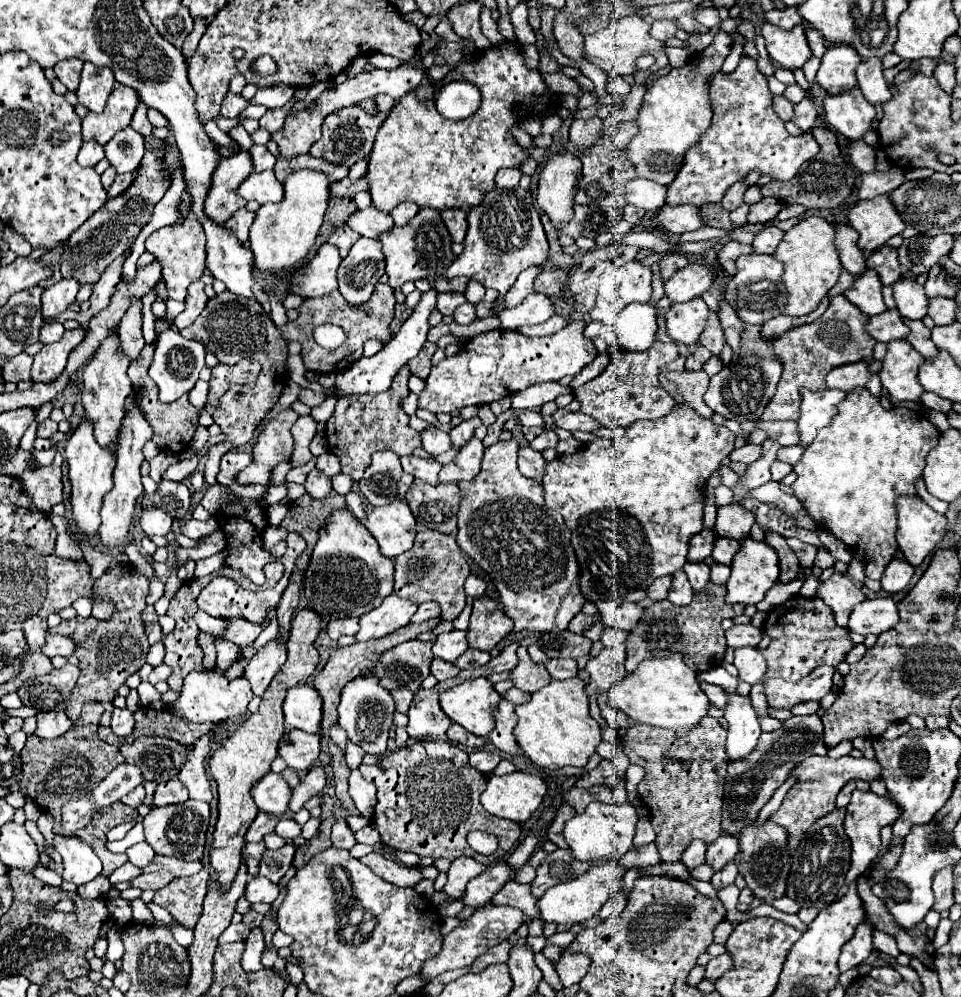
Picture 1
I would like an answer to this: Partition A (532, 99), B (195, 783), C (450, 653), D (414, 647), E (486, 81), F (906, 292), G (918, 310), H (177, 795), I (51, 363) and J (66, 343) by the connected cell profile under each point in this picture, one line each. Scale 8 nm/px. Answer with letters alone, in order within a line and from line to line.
A E
B
C
D
F G
H
I J

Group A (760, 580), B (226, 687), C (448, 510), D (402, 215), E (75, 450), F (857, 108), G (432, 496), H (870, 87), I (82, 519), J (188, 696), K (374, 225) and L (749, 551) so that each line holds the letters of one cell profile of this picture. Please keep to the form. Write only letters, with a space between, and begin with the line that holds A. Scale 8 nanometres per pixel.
A L
B J
C G
D
E I
F
H
K

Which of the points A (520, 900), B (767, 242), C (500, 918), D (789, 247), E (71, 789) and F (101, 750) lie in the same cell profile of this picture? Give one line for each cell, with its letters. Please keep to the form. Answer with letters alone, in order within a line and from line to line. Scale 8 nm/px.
A
B
C
D
E F

